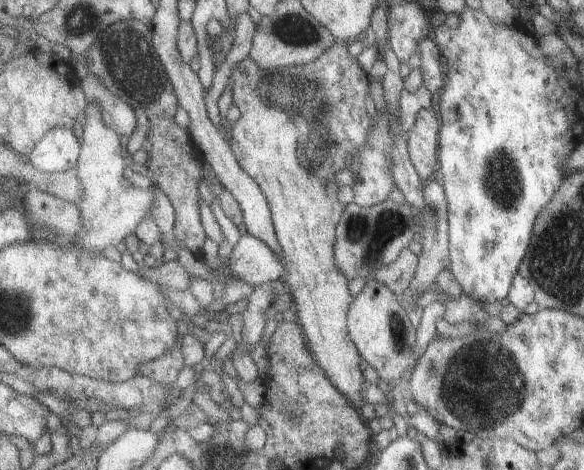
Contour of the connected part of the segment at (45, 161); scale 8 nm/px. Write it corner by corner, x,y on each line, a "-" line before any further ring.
66,125
50,129
26,158
36,170
46,174
73,171
78,166
81,142

